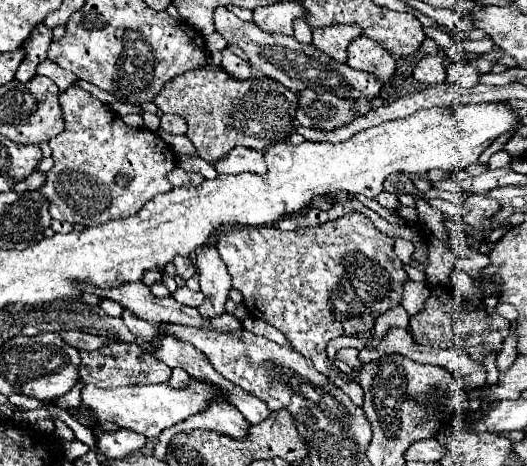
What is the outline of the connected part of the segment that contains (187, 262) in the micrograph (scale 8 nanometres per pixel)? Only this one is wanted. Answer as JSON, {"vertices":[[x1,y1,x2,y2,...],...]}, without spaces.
{"vertices":[[177,256,173,260,175,268,177,268,177,274,183,278,183,280,189,280,193,274,195,274,195,266,193,266,193,260,191,258,183,258,183,256]]}

